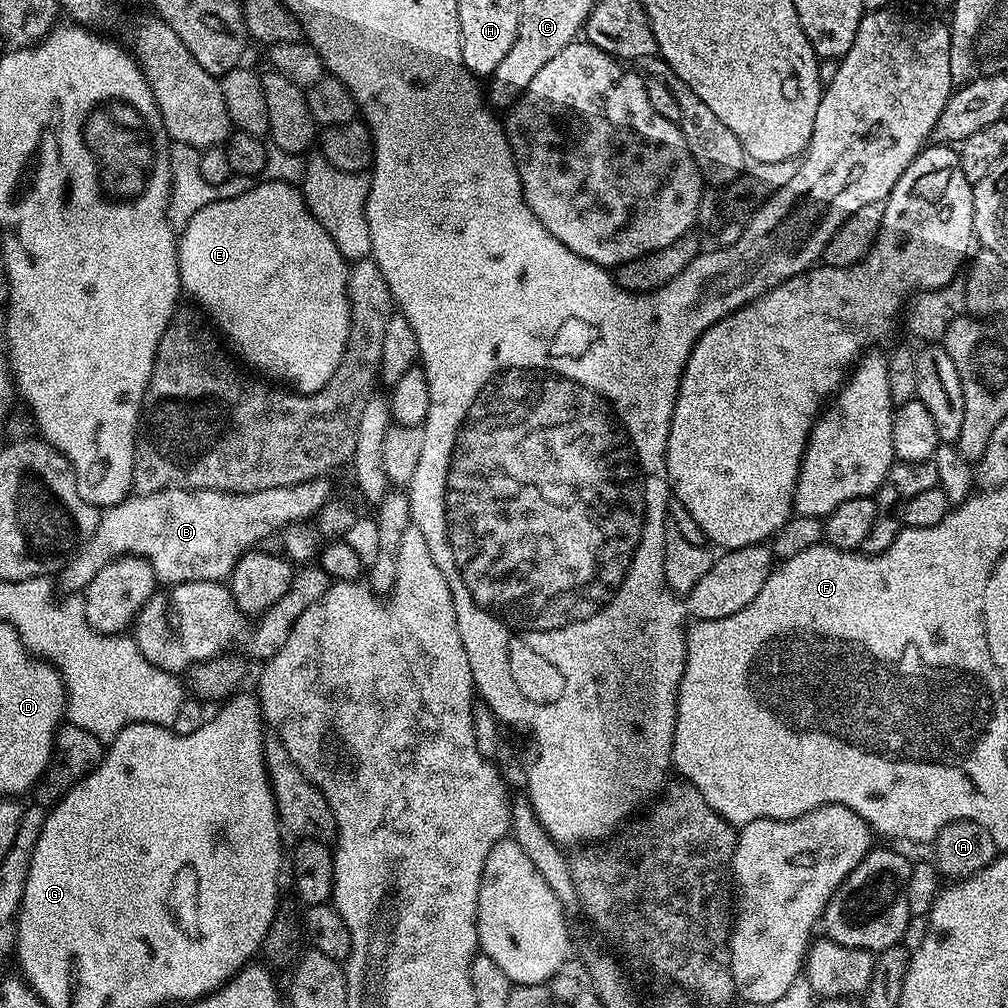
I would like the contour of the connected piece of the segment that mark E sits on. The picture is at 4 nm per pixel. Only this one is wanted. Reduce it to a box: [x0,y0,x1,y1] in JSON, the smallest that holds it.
[178,178,352,394]

